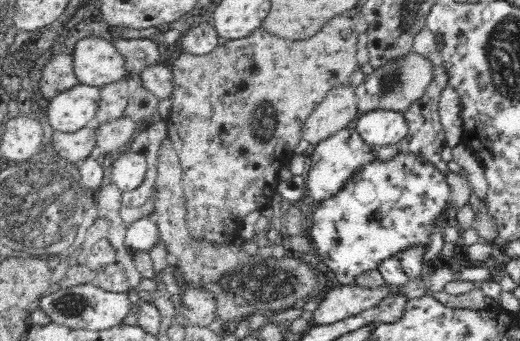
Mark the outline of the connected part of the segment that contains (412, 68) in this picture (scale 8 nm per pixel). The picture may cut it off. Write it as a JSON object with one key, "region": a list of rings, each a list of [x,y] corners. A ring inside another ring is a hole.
{"region":[[[414,50],[410,51],[408,55],[399,57],[364,77],[363,82],[354,89],[358,111],[360,114],[380,109],[405,112],[411,103],[420,99],[432,77],[434,66],[431,61]]]}

